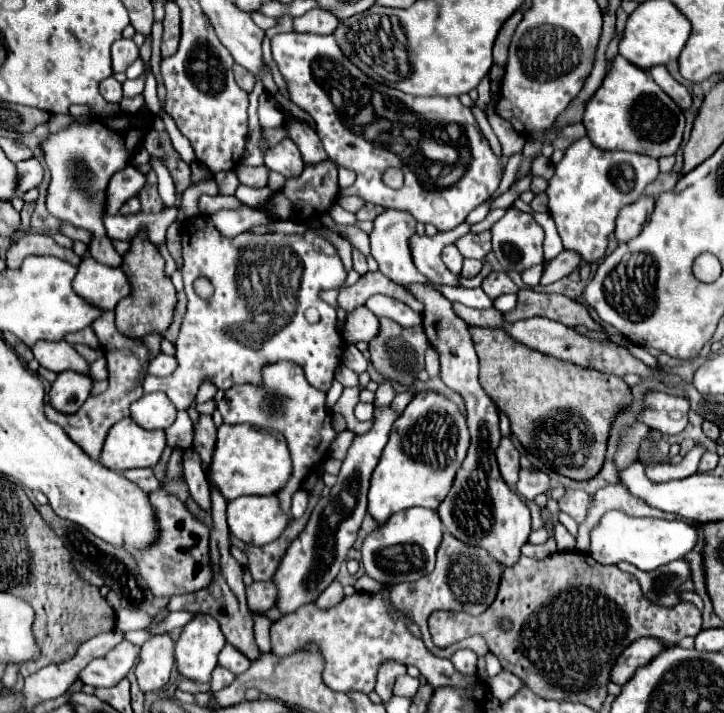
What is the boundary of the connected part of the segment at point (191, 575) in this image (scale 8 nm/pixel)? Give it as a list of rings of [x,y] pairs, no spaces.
[[[162,490],[150,492],[152,508],[156,510],[156,522],[160,522],[160,542],[154,542],[148,550],[130,552],[140,576],[146,580],[148,588],[156,598],[170,598],[174,594],[190,594],[202,590],[212,582],[212,564],[208,554],[210,528],[198,520],[182,500]]]

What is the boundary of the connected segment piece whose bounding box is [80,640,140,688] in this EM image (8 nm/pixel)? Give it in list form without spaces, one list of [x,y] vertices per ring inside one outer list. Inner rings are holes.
[[[124,640],[116,644],[104,658],[92,660],[80,672],[80,680],[94,688],[116,686],[116,682],[120,682],[130,672],[138,654],[140,654],[140,646],[134,646]]]

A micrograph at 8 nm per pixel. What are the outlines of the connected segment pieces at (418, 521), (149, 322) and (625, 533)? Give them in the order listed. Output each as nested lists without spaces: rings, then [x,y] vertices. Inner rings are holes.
[[[410,508],[394,514],[382,526],[376,526],[362,542],[362,564],[366,574],[382,584],[416,582],[434,568],[436,548],[442,540],[442,522],[436,510]]]
[[[138,234],[132,240],[132,246],[130,246],[128,254],[124,256],[122,266],[132,284],[132,294],[128,298],[120,300],[114,310],[118,330],[130,338],[144,338],[146,334],[152,334],[152,332],[164,334],[174,320],[174,308],[178,304],[178,296],[176,296],[174,284],[170,282],[170,278],[164,272],[164,260],[158,254],[156,246],[152,242],[148,242],[148,238],[144,234]]]
[[[620,510],[606,512],[598,526],[590,532],[590,550],[588,554],[600,564],[618,564],[630,562],[640,570],[654,570],[672,560],[684,558],[698,540],[696,528],[686,520],[656,520],[656,518],[634,518]]]

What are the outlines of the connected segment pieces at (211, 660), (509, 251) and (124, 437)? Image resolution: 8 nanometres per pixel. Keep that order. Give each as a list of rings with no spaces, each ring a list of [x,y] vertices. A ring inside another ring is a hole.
[[[196,614],[182,628],[182,634],[176,642],[178,672],[186,678],[208,682],[224,644],[226,638],[218,622],[208,614]]]
[[[508,208],[506,214],[490,228],[490,232],[492,250],[506,272],[522,272],[530,266],[544,264],[544,230],[536,224],[536,220],[530,214],[518,208]]]
[[[124,418],[108,432],[100,462],[116,472],[152,468],[158,464],[164,448],[166,436],[162,430],[144,430],[132,418]]]

